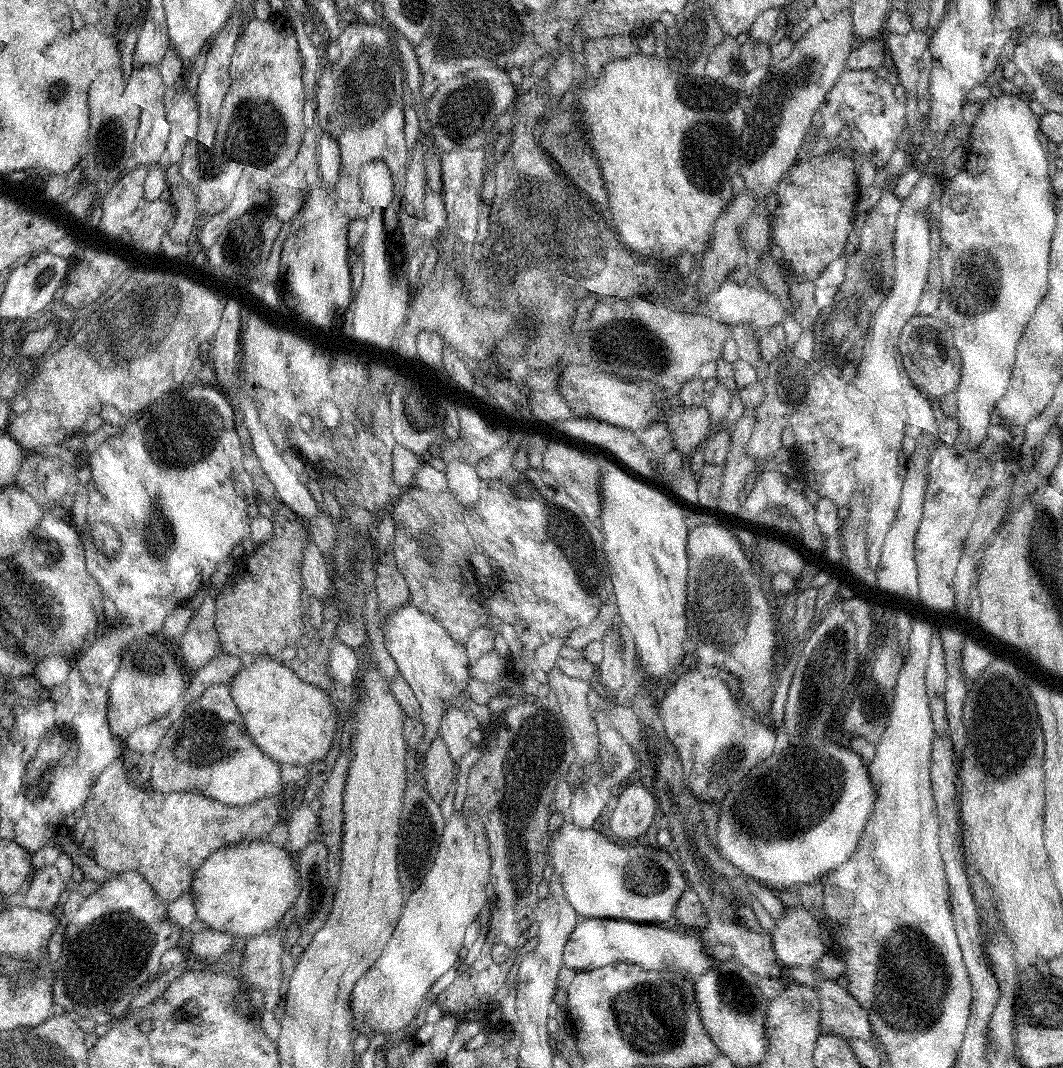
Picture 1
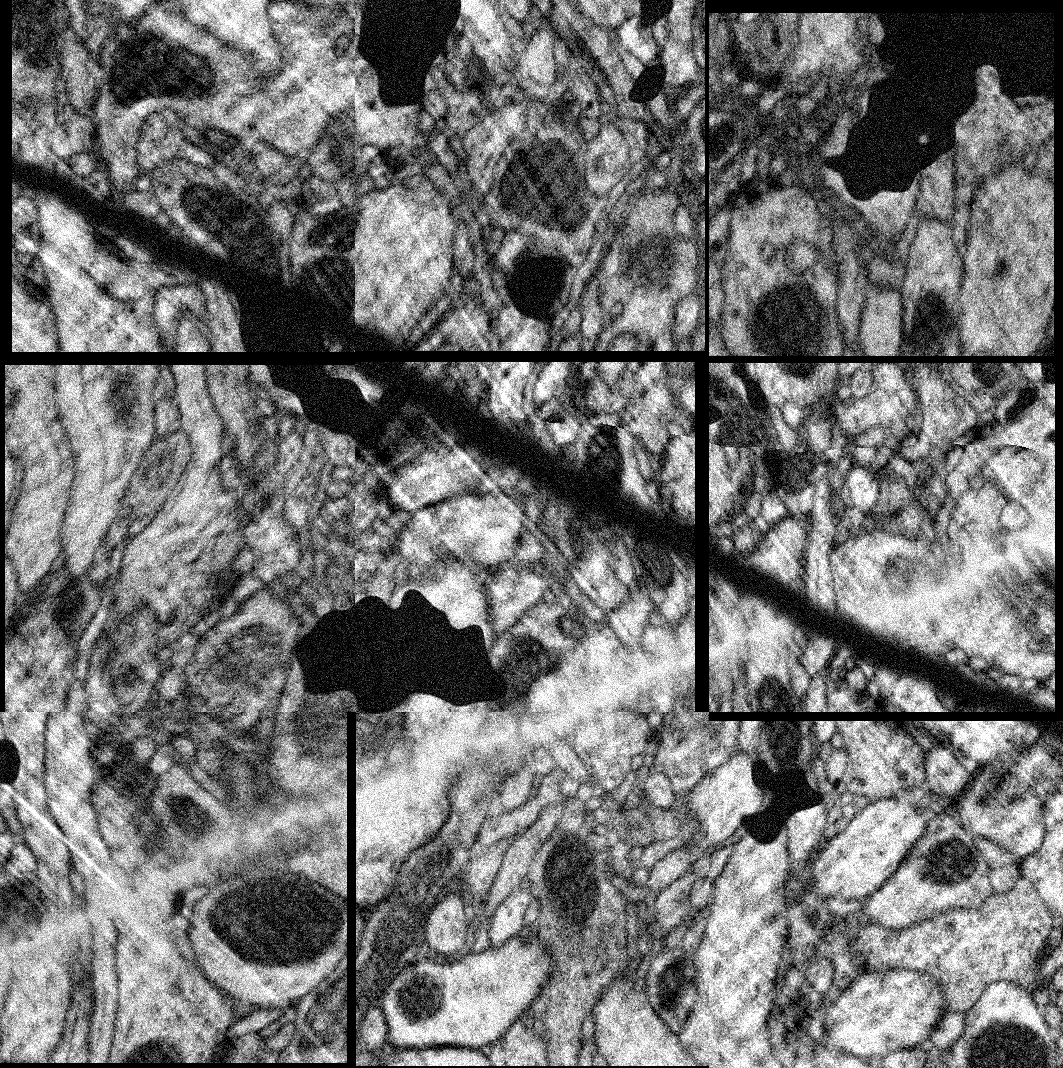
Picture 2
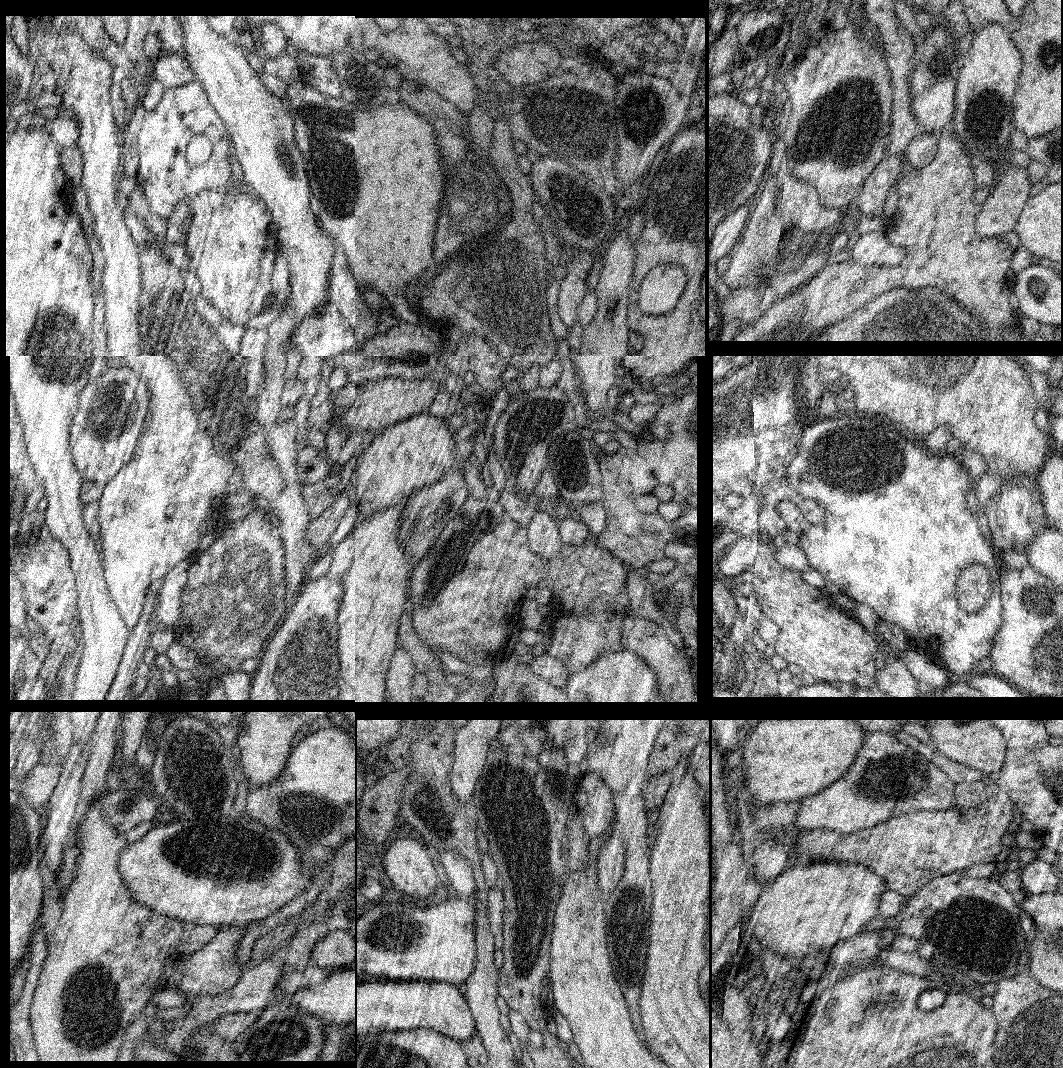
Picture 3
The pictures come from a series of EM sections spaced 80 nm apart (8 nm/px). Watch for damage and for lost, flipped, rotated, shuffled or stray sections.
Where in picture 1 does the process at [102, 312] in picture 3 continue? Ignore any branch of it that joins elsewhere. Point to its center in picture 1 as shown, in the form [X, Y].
[928, 304]

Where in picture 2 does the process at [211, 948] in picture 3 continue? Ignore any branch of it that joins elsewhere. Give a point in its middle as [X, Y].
[246, 1056]

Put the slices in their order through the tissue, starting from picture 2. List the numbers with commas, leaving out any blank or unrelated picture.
2, 1, 3

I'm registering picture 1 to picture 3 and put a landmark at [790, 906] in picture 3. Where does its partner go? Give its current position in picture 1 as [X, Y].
[273, 882]

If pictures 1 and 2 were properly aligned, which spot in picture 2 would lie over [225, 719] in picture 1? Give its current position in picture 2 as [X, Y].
[920, 850]

